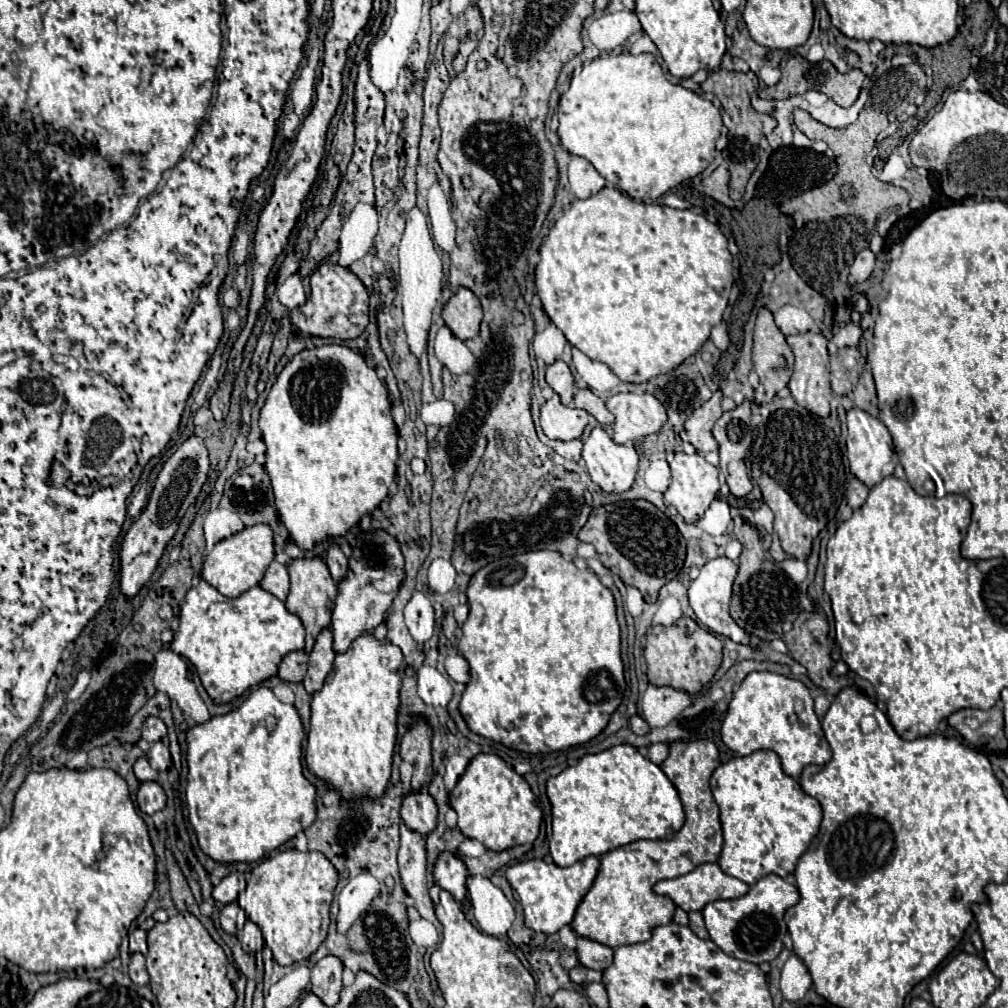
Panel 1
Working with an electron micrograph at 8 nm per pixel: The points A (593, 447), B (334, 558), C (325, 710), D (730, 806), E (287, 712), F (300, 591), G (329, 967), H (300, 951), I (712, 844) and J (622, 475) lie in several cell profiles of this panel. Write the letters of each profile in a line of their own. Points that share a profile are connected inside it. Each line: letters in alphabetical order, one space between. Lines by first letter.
A J
B
C
D
E
F
G
H
I

